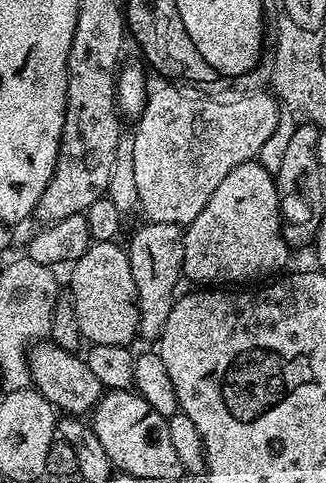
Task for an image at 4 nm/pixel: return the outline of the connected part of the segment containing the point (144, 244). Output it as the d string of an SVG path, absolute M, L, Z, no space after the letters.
M147 222L131 238L131 243L126 243L127 259L133 272L133 284L139 303L139 332L138 337L154 343L161 336L165 324L169 320L171 306L175 303L173 284L177 278L184 275L183 261L185 260L185 244L183 243L184 227L176 222Z

